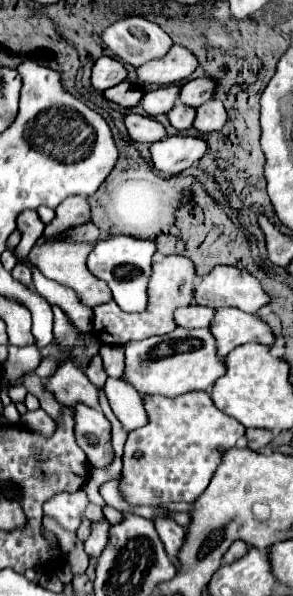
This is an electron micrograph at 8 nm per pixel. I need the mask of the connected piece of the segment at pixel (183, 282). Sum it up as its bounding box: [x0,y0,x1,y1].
[93,256,197,346]

